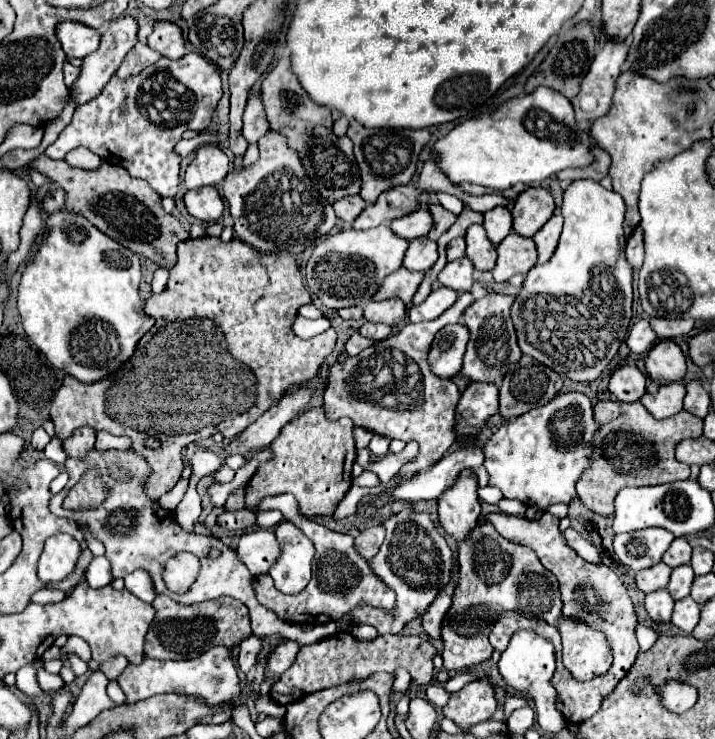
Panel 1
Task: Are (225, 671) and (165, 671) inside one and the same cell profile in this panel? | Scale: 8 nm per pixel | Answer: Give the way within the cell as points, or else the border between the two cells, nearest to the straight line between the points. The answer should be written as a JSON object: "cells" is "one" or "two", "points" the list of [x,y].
{"cells":"one","points":[[213,671]]}

